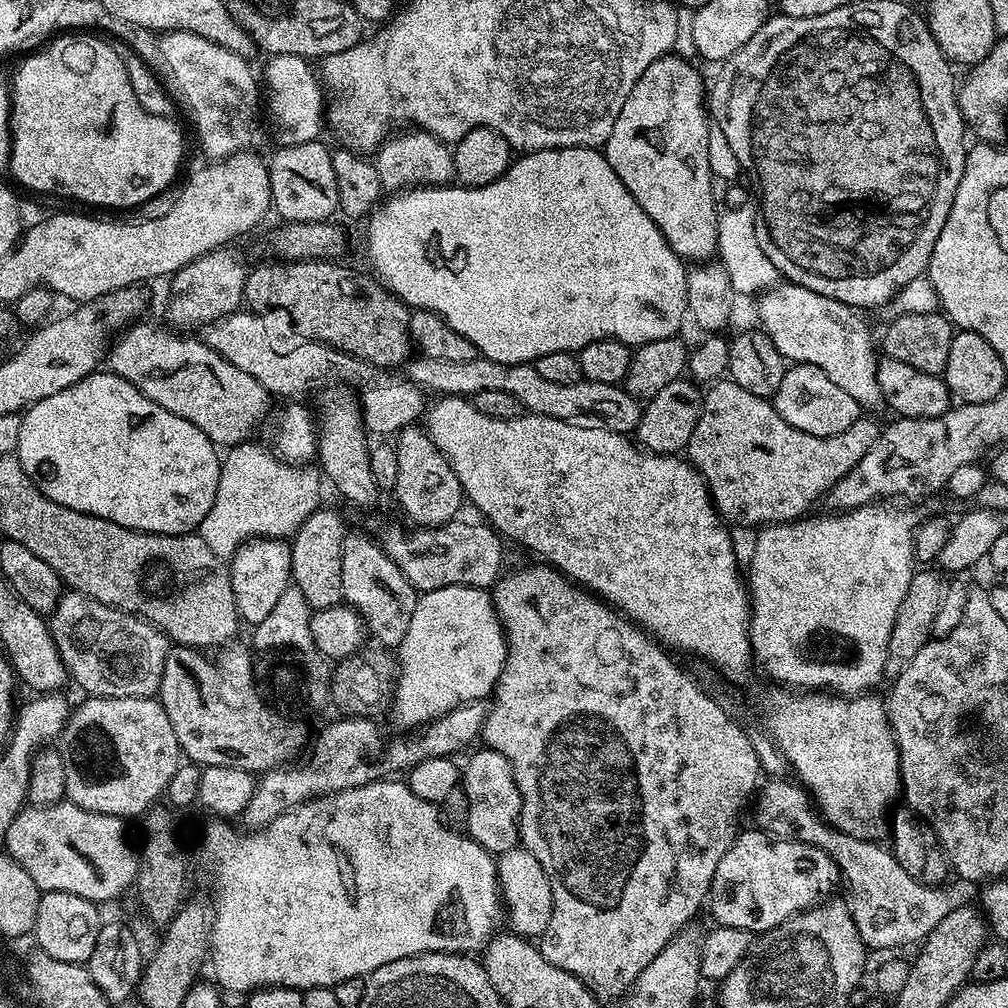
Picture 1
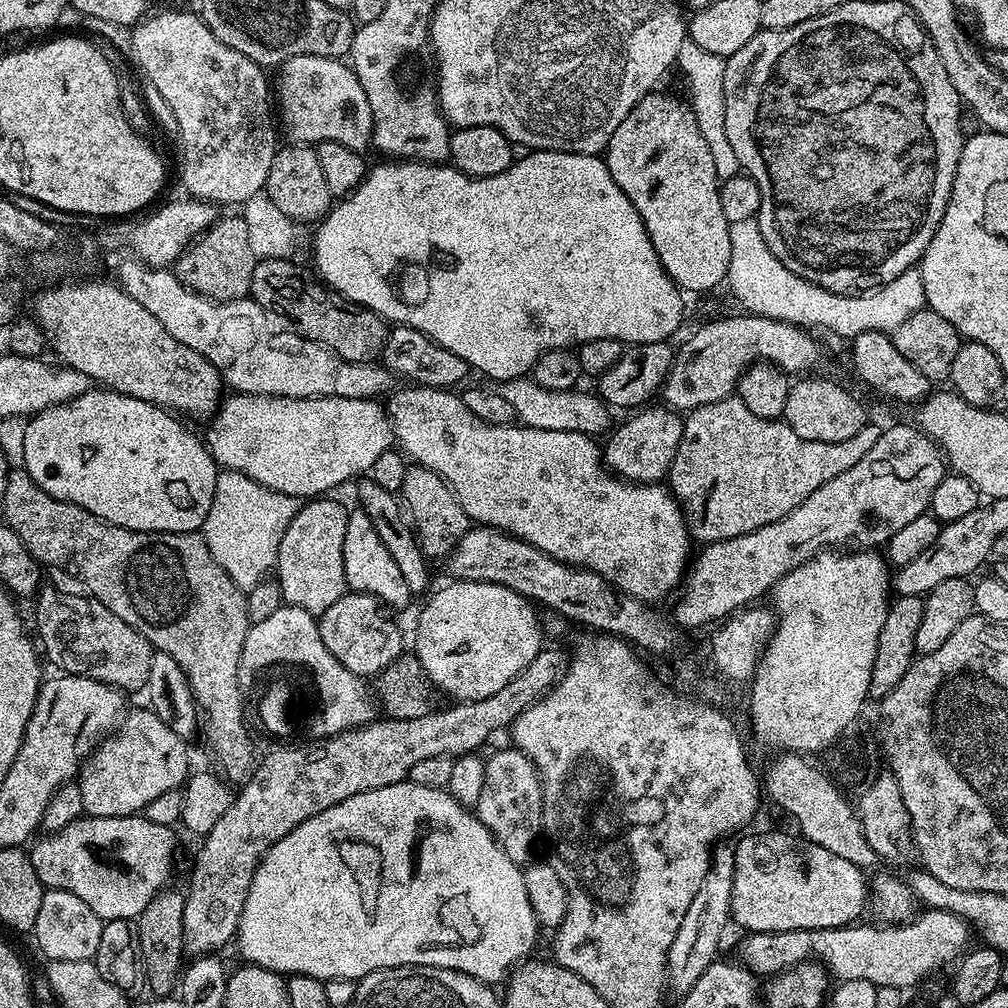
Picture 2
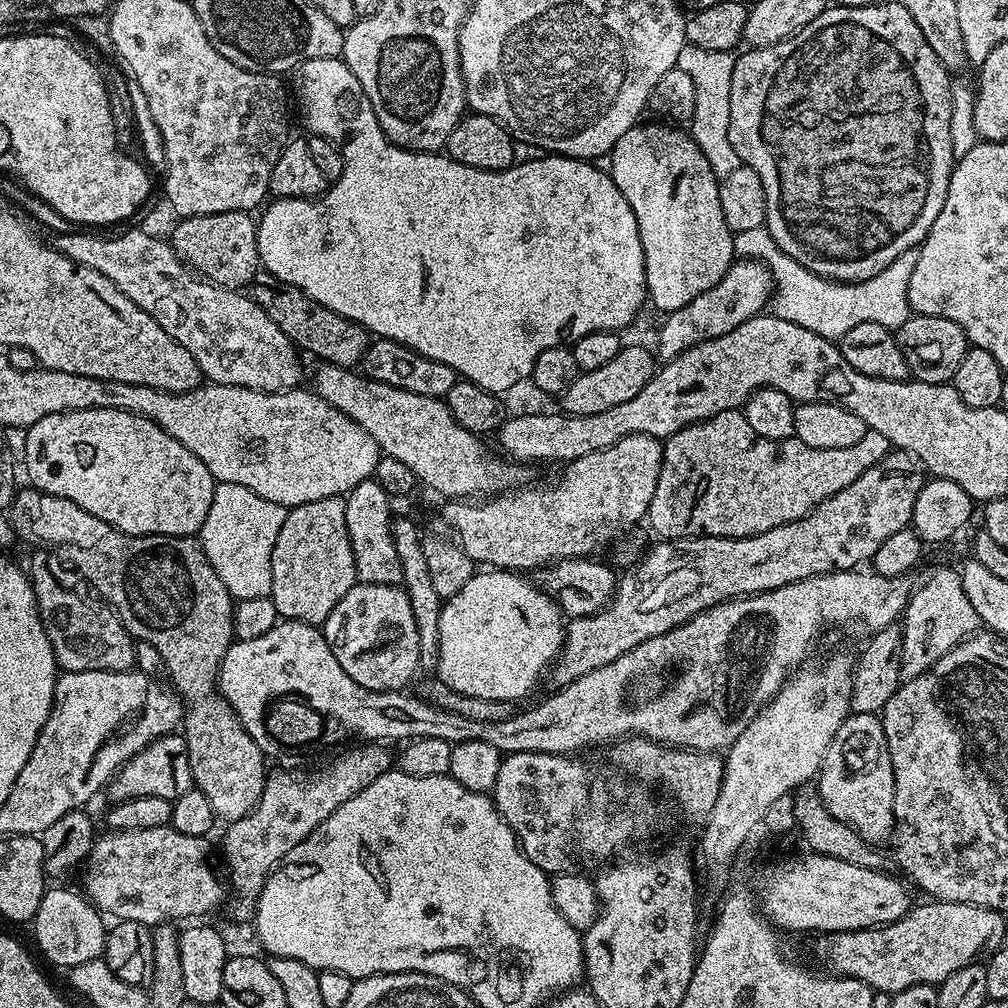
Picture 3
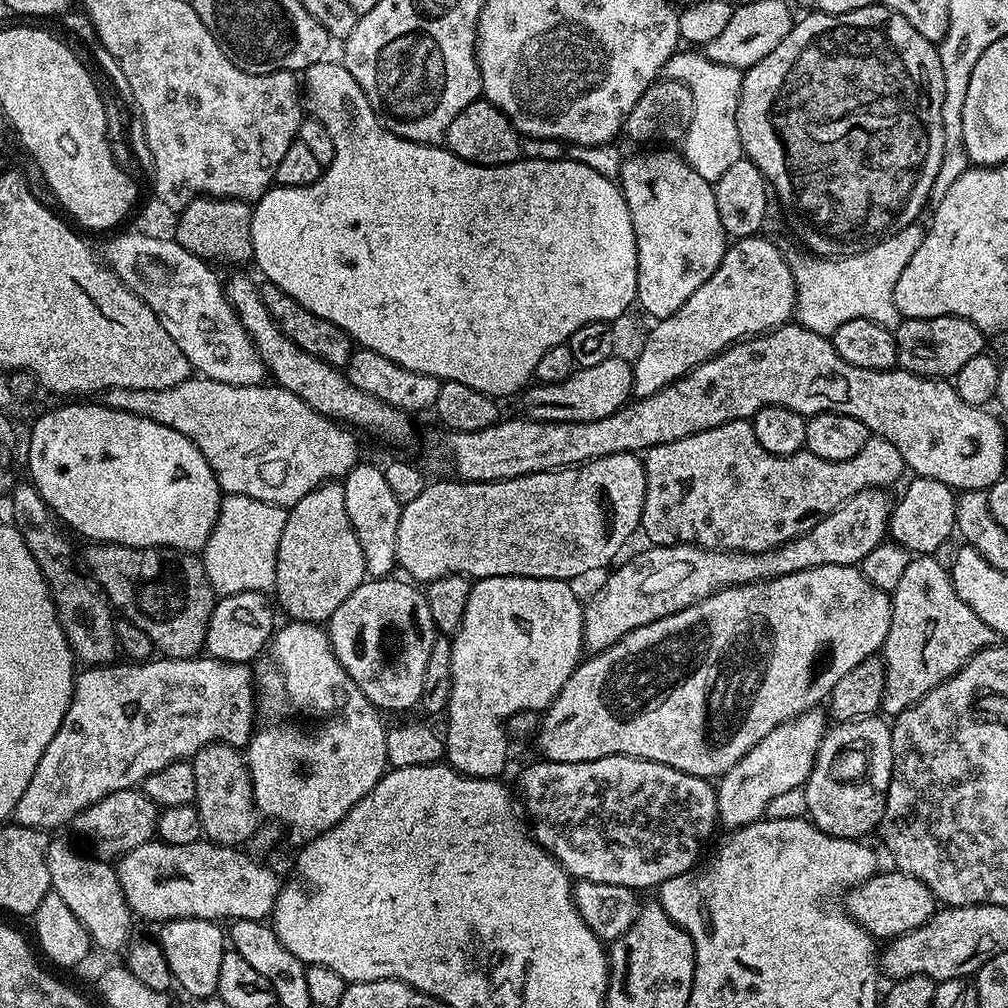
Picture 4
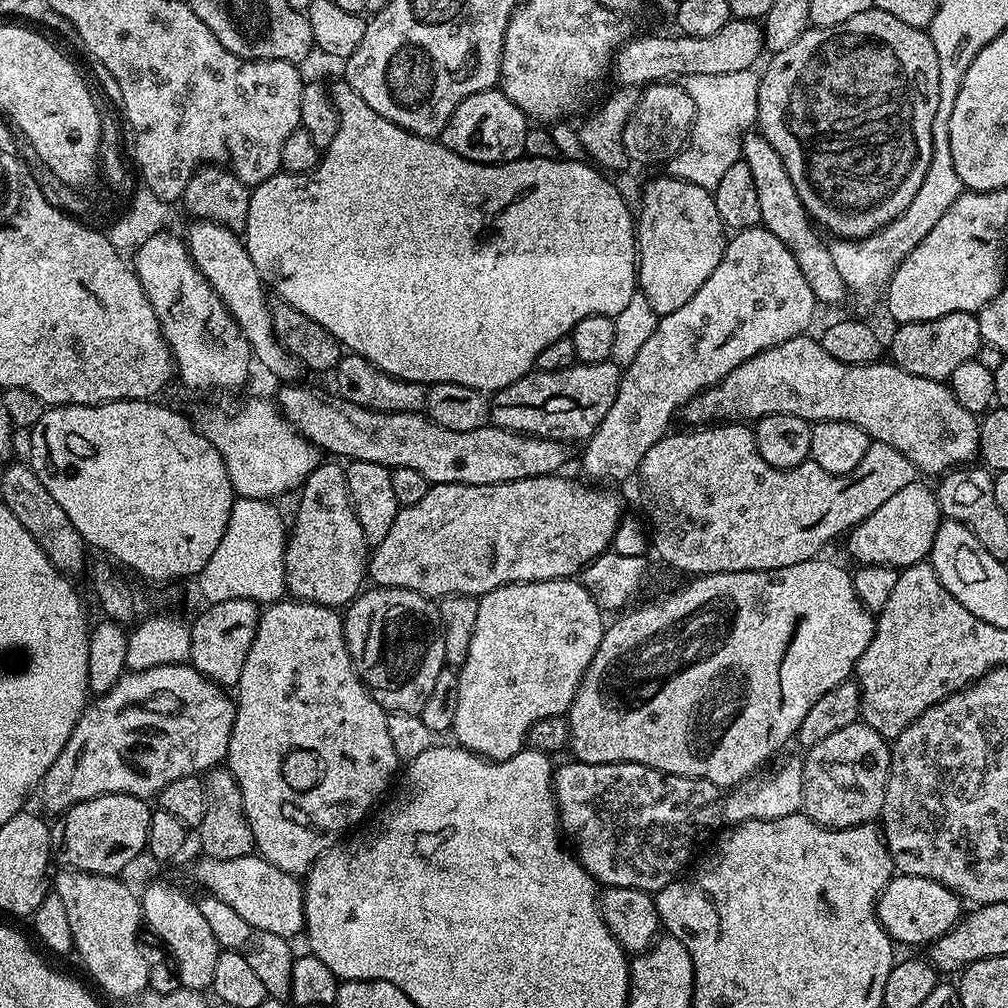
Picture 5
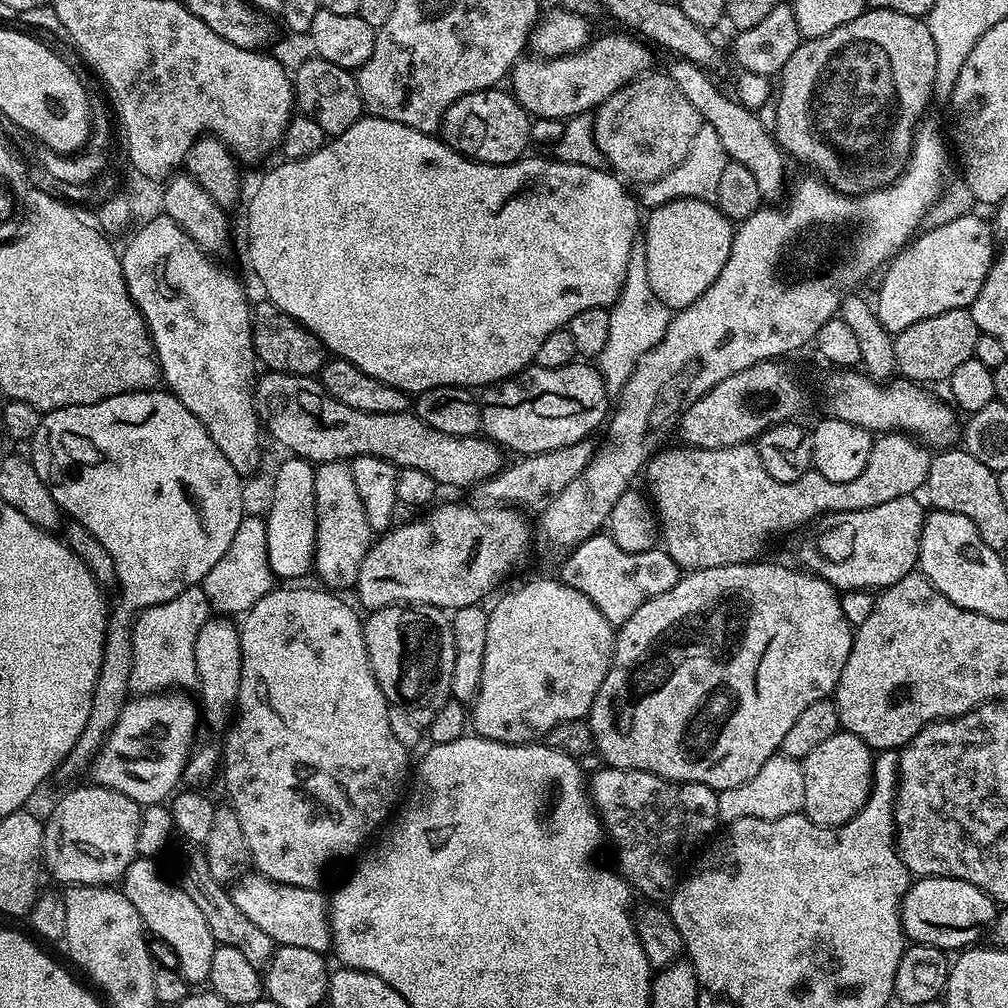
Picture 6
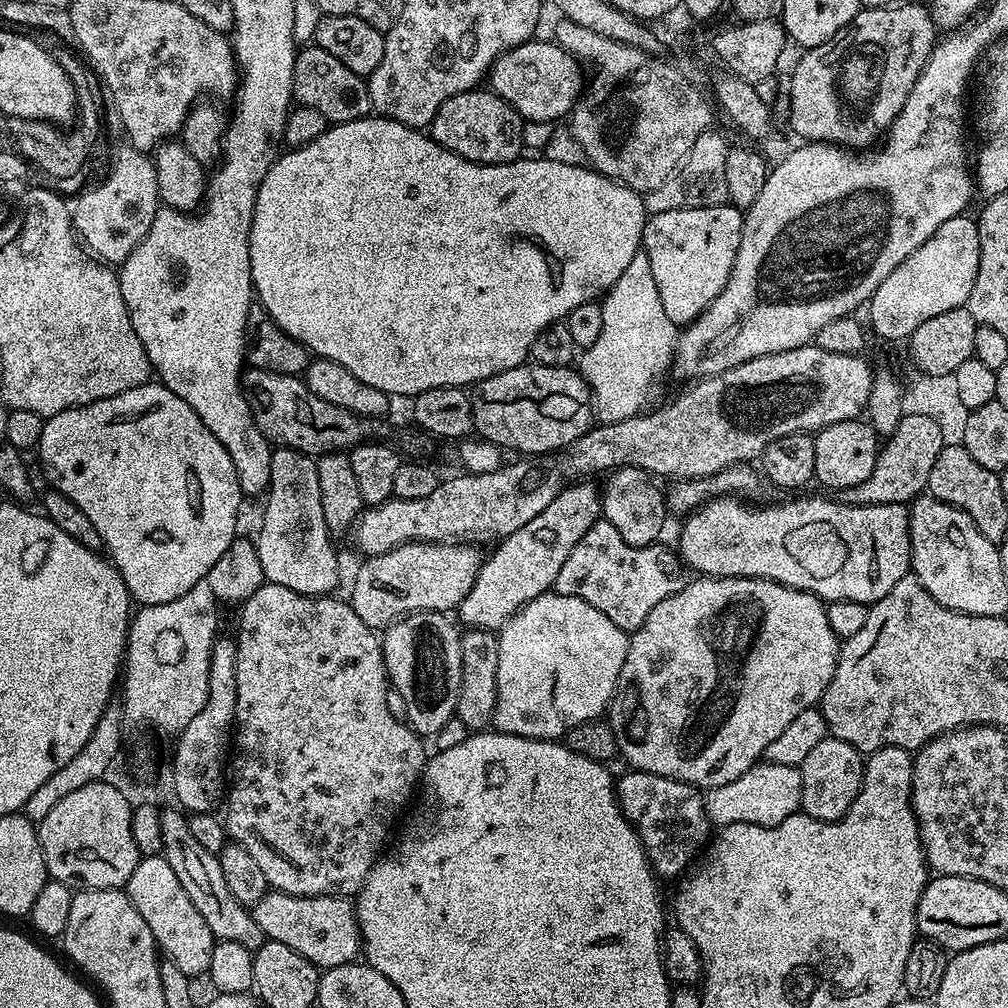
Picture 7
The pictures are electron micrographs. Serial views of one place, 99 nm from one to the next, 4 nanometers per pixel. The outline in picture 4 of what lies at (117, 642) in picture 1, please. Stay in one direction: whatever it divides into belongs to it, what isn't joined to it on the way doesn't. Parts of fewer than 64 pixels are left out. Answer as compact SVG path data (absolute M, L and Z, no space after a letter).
M31 482L17 483L10 493L10 499L13 516L11 519L24 533L26 550L34 554L34 562L38 562L38 566L44 571L48 588L52 591L52 600L56 604L60 625L66 634L68 645L72 648L73 657L79 663L81 660L81 665L84 666L107 666L113 663L118 656L116 620L104 593L87 575L79 576L70 565L52 557L71 554L69 533L63 527L56 528L57 517L52 515L51 508Z

